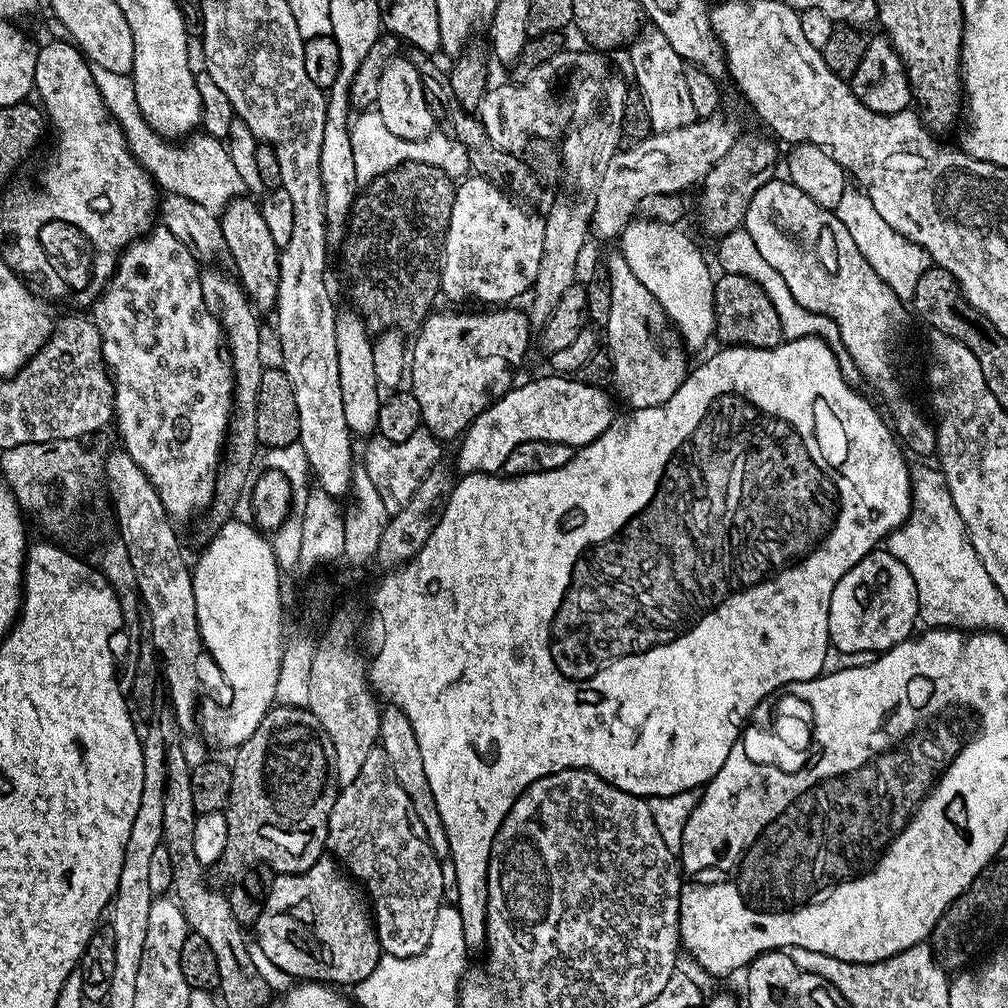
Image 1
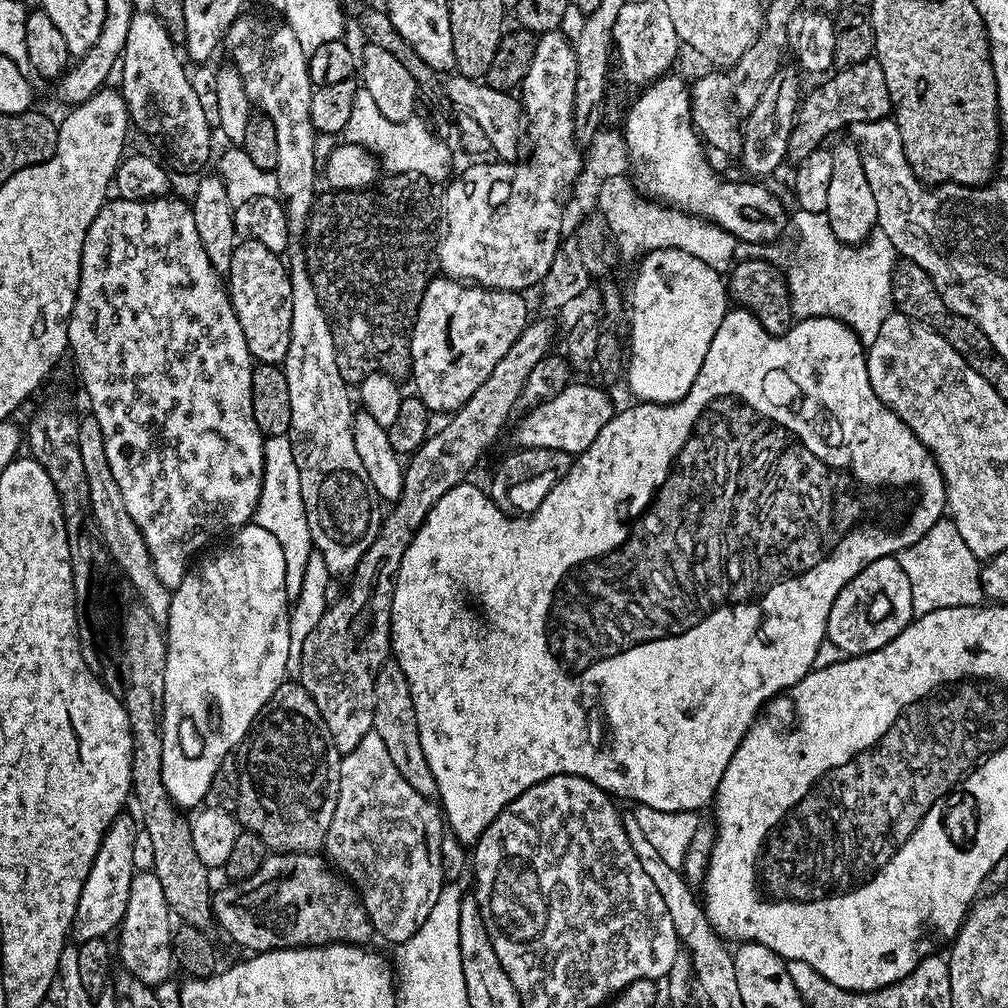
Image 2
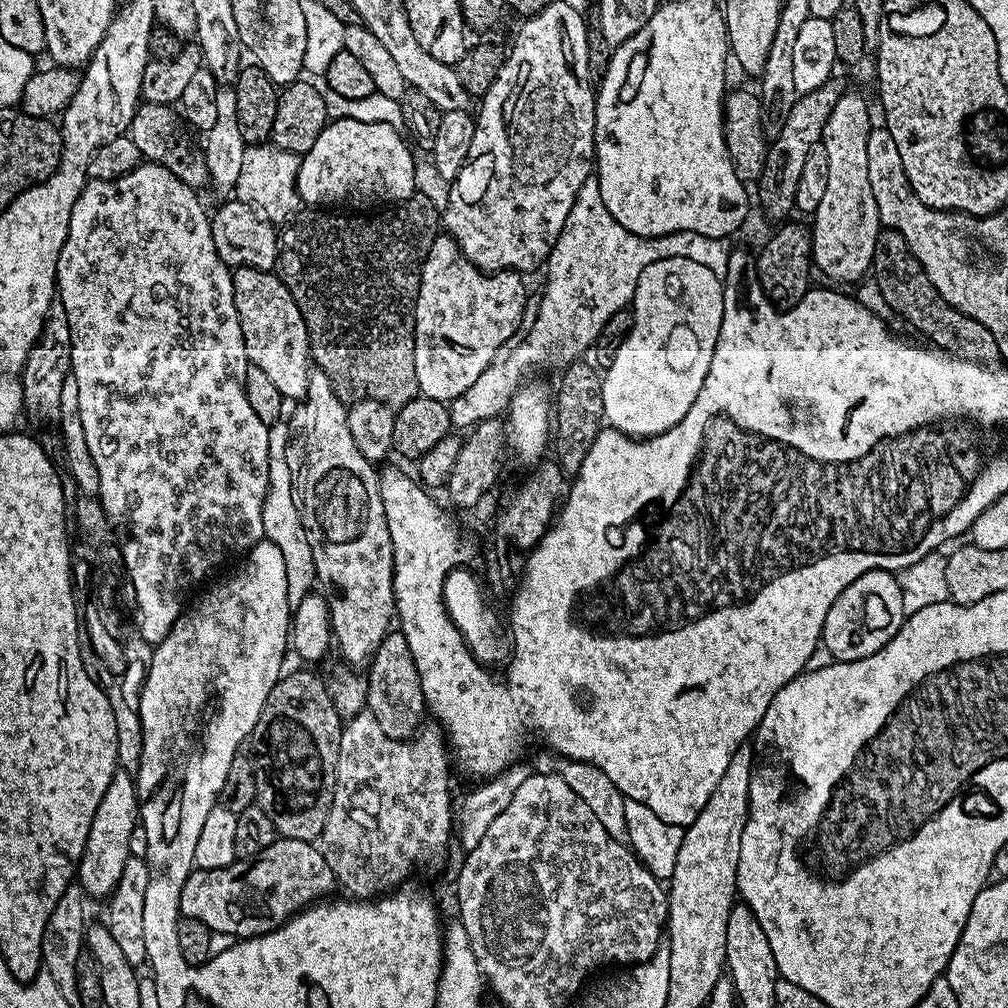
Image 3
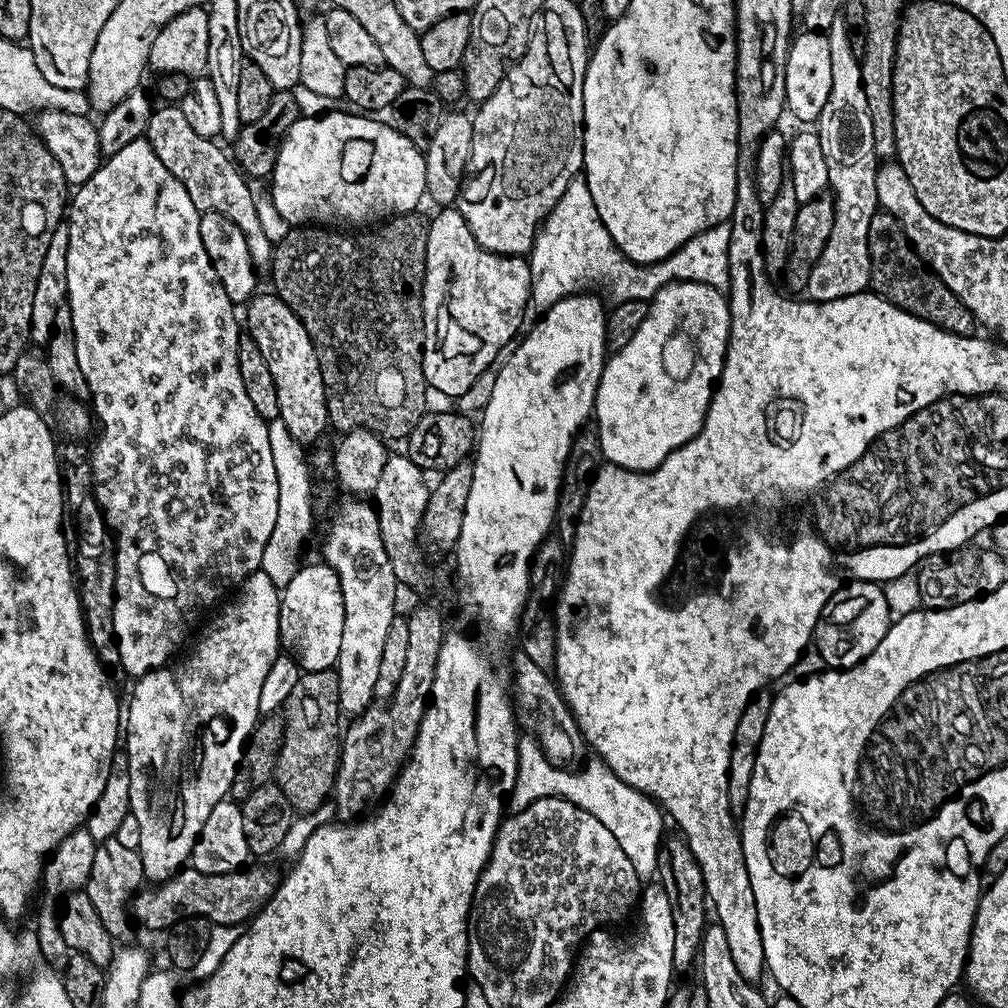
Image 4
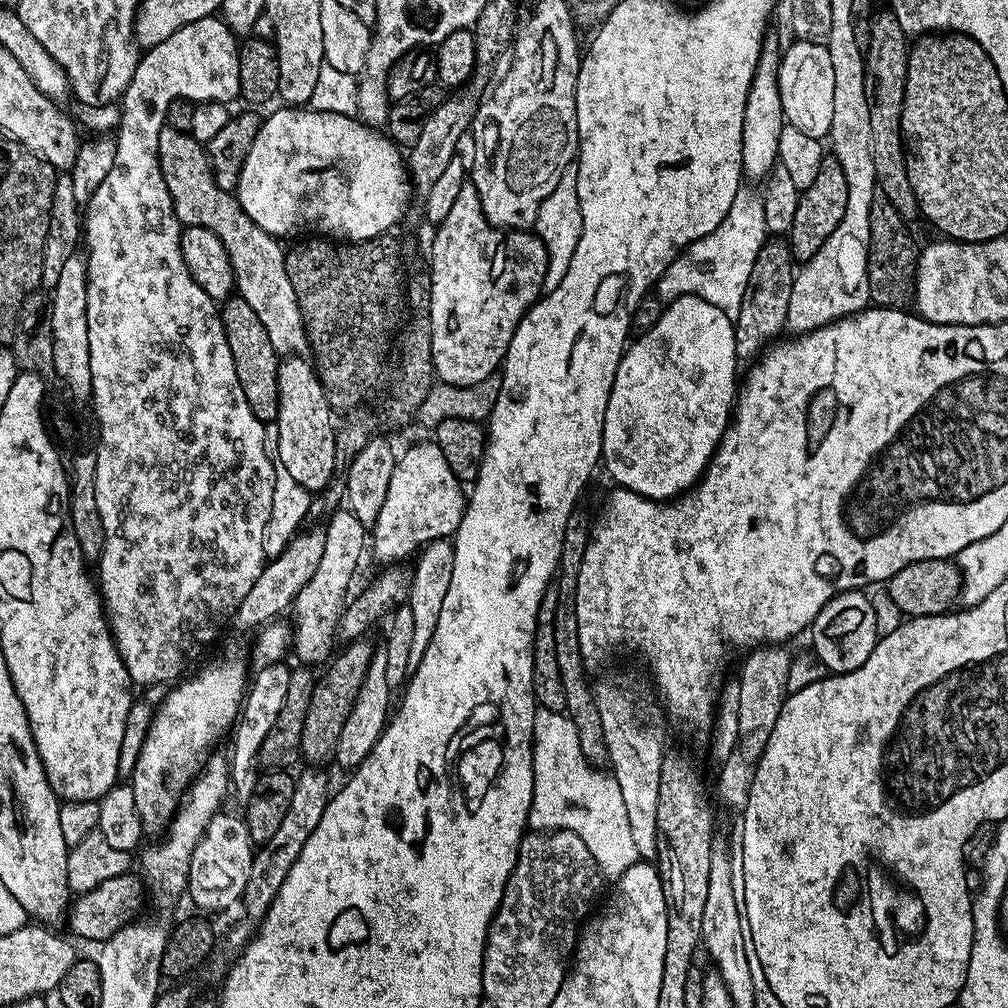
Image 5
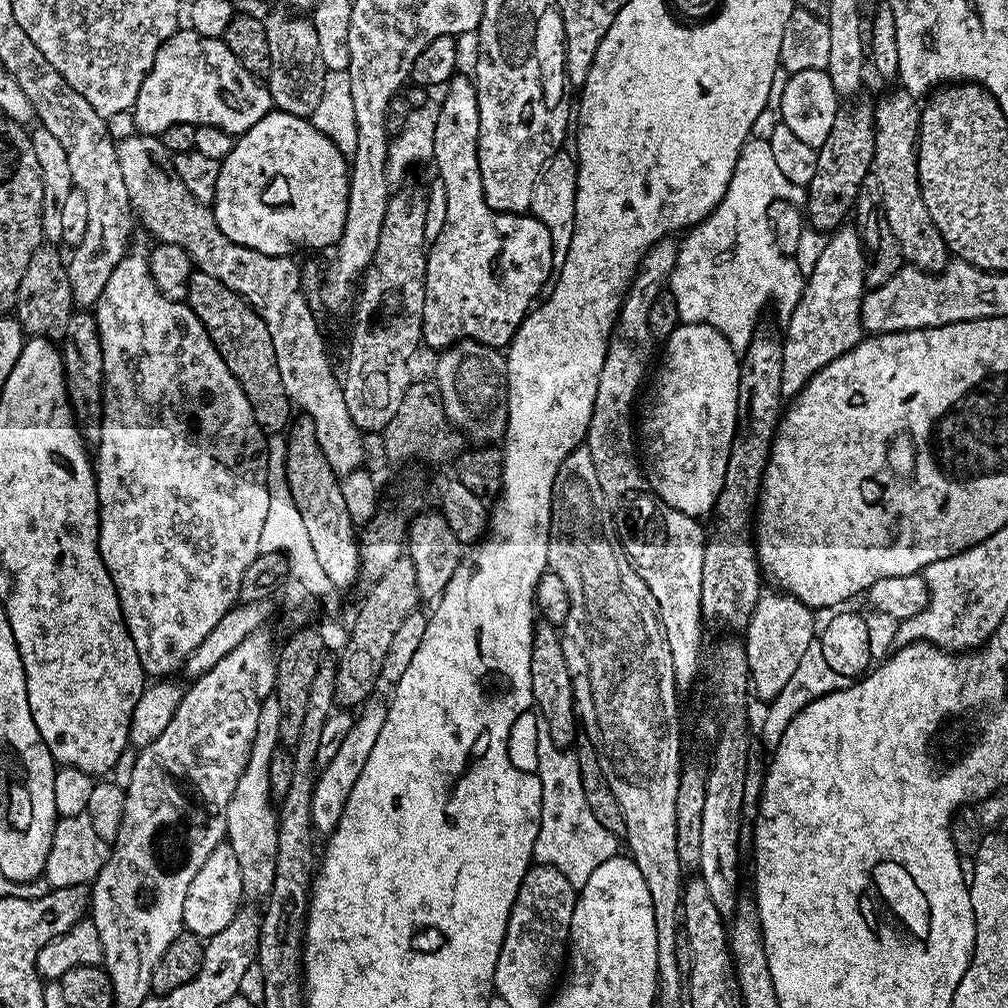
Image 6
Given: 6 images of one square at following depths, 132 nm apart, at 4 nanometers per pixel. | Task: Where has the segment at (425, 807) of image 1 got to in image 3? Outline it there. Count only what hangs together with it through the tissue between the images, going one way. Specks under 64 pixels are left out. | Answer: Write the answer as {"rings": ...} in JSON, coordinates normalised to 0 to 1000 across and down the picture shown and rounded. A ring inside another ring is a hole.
{"rings":[[[396,625],[385,626],[379,633],[379,637],[375,637],[375,645],[369,650],[369,657],[363,663],[363,674],[365,676],[364,705],[368,706],[371,712],[375,712],[375,720],[379,720],[379,724],[383,724],[387,732],[404,735],[418,721],[417,705],[420,707],[423,699],[415,673],[415,661],[411,661],[407,640]]]}

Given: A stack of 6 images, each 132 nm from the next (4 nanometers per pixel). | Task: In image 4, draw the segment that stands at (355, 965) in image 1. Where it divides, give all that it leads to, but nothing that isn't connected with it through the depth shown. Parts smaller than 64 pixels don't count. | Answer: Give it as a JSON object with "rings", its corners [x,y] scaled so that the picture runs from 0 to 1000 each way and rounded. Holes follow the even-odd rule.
{"rings":[[[184,859],[170,873],[158,874],[154,879],[140,880],[131,890],[129,909],[136,918],[151,925],[162,926],[176,913],[188,909],[202,909],[211,917],[245,918],[246,914],[262,900],[276,876],[262,861],[243,860],[237,865],[224,867],[200,867]]]}

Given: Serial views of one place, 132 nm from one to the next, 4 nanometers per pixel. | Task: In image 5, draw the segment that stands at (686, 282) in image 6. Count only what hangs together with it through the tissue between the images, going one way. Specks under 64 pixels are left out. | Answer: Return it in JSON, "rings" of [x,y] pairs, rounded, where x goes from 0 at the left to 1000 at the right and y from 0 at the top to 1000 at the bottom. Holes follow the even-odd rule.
{"rings":[[[735,188],[720,216],[716,216],[709,228],[668,256],[665,265],[649,283],[650,293],[660,300],[669,299],[674,294],[691,294],[728,315],[736,304],[744,268],[748,268],[748,256],[752,256],[752,248],[756,248],[759,240],[758,195],[753,189]]]}

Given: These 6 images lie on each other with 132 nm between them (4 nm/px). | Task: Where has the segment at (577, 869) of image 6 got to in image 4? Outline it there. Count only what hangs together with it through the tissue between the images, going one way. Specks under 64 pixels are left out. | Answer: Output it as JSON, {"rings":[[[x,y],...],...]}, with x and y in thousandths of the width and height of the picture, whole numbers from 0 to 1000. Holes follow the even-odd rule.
{"rings":[[[527,728],[517,729],[512,739],[514,768],[506,787],[509,803],[515,804],[516,796],[520,796],[521,802],[522,792],[530,792],[530,782],[538,784],[540,790],[558,790],[569,800],[589,808],[589,812],[593,812],[593,815],[597,815],[597,819],[601,819],[601,823],[613,831],[613,839],[617,839],[621,851],[625,851],[636,874],[646,874],[652,868],[657,844],[655,828],[659,825],[661,810],[651,795],[629,784],[629,780],[617,776],[617,772],[613,772],[613,768],[609,768],[609,764],[605,764],[605,760],[601,760],[594,752],[587,752],[576,766],[566,766],[566,761],[549,758]]]}

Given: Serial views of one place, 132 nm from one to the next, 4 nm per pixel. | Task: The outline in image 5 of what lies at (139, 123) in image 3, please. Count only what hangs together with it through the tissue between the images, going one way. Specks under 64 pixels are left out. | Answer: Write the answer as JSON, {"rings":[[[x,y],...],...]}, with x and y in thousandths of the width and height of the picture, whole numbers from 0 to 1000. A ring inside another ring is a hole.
{"rings":[[[166,125],[162,127],[157,133],[157,157],[161,177],[165,181],[165,188],[169,188],[171,211],[179,217],[180,223],[200,224],[204,228],[208,228],[220,240],[234,273],[233,289],[244,300],[248,300],[248,304],[252,304],[252,312],[256,312],[260,323],[264,323],[264,331],[268,331],[268,339],[274,350],[305,350],[308,345],[306,331],[302,327],[302,316],[296,308],[296,296],[292,296],[292,284],[288,284],[288,272],[284,272],[283,247],[278,246],[279,239],[275,235],[264,232],[264,228],[257,226],[246,215],[244,208],[240,208],[240,204],[230,190],[220,188],[214,184],[203,144],[196,142],[190,134]]]}

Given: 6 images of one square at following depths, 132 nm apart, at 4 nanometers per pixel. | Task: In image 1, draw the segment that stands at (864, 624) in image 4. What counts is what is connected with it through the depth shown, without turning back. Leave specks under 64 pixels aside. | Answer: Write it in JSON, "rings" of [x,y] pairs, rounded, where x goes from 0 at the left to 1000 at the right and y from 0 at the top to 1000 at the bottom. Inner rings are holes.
{"rings":[[[866,546],[855,553],[851,559],[827,581],[827,589],[823,595],[823,613],[821,614],[821,631],[824,642],[836,647],[863,647],[872,649],[880,647],[889,639],[902,634],[906,630],[905,622],[910,622],[911,604],[909,601],[909,582],[907,573],[903,573],[903,565],[880,546]]]}

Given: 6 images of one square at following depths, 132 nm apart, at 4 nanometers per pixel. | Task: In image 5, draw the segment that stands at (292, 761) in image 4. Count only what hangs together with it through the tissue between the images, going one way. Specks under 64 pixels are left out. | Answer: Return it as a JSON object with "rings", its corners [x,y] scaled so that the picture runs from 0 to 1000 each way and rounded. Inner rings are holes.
{"rings":[[[365,633],[348,636],[342,643],[345,643],[342,647],[334,646],[328,652],[327,658],[321,663],[326,662],[321,672],[318,670],[314,674],[312,688],[308,692],[308,704],[304,704],[304,721],[300,723],[298,748],[310,760],[324,759],[324,754],[328,755],[332,751],[335,728],[347,708],[351,692],[355,692],[355,685],[359,685],[359,673],[363,671],[369,656],[371,640]]]}

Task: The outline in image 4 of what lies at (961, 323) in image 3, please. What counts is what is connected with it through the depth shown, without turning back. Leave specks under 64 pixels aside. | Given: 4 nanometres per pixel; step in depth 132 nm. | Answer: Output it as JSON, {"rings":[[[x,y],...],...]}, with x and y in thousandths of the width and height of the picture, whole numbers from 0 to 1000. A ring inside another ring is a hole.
{"rings":[[[871,208],[863,216],[861,229],[864,289],[887,304],[899,308],[904,313],[915,315],[947,333],[963,333],[969,324],[962,307],[929,275],[928,270],[905,247],[891,216]]]}

